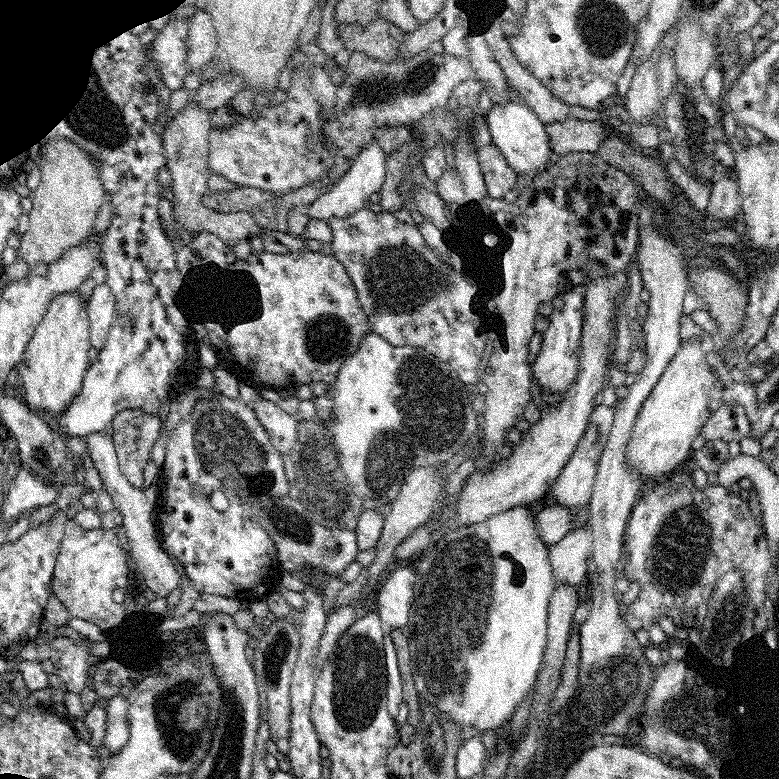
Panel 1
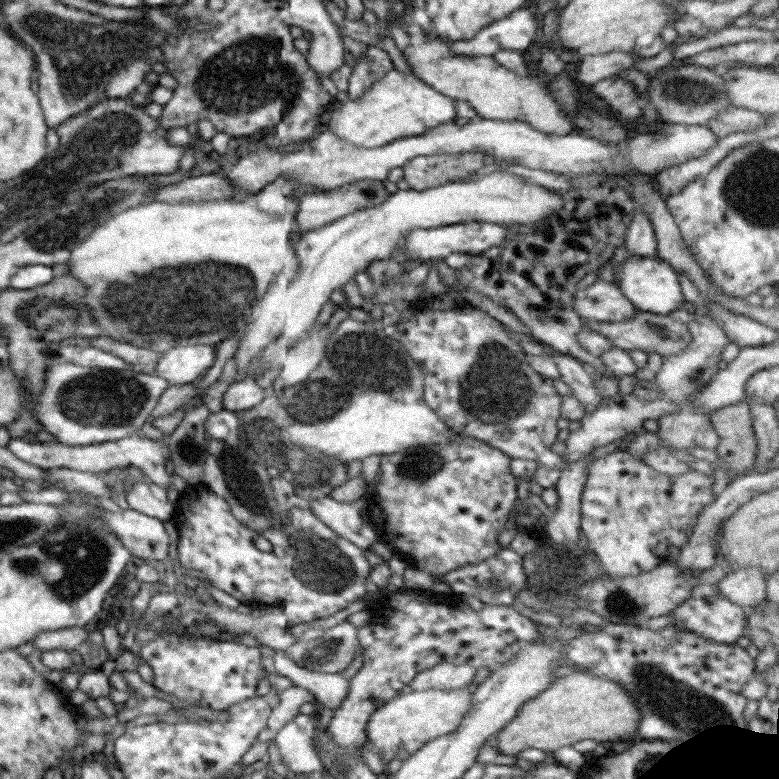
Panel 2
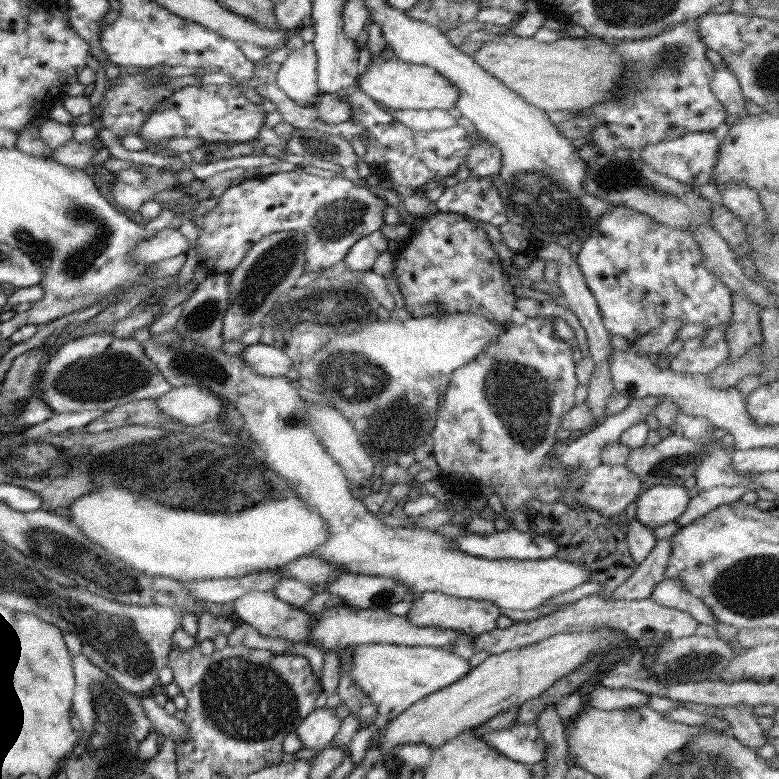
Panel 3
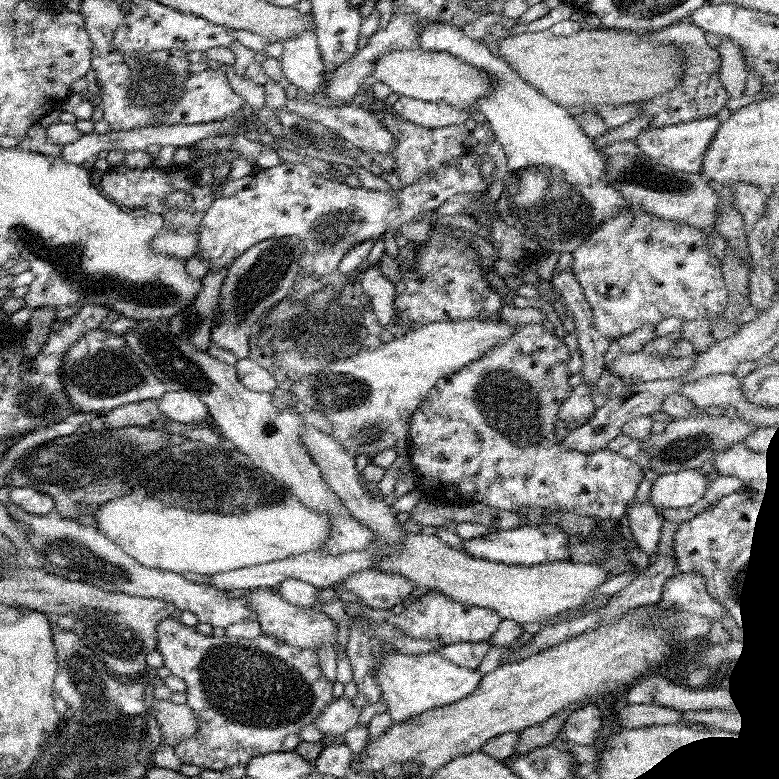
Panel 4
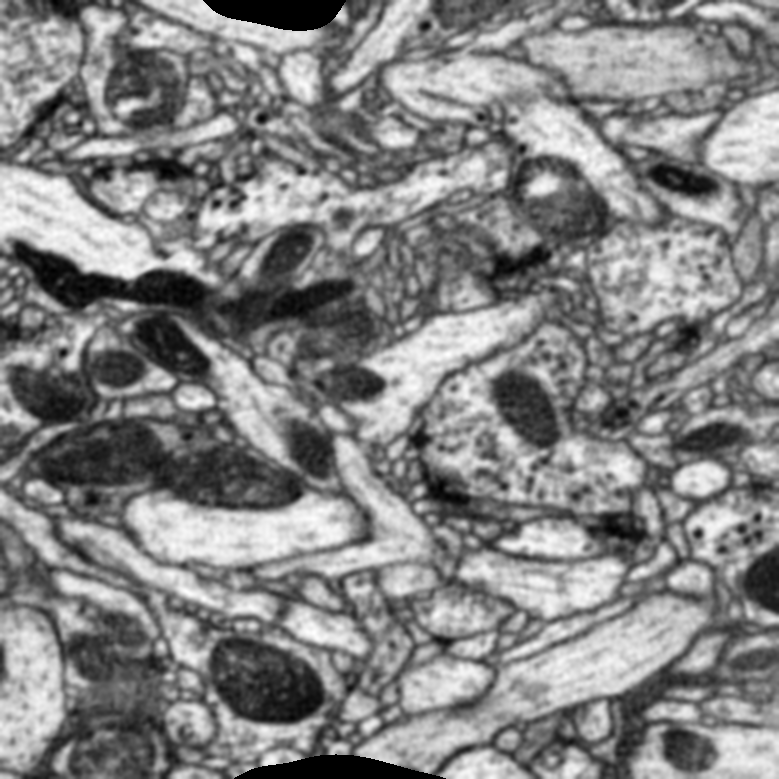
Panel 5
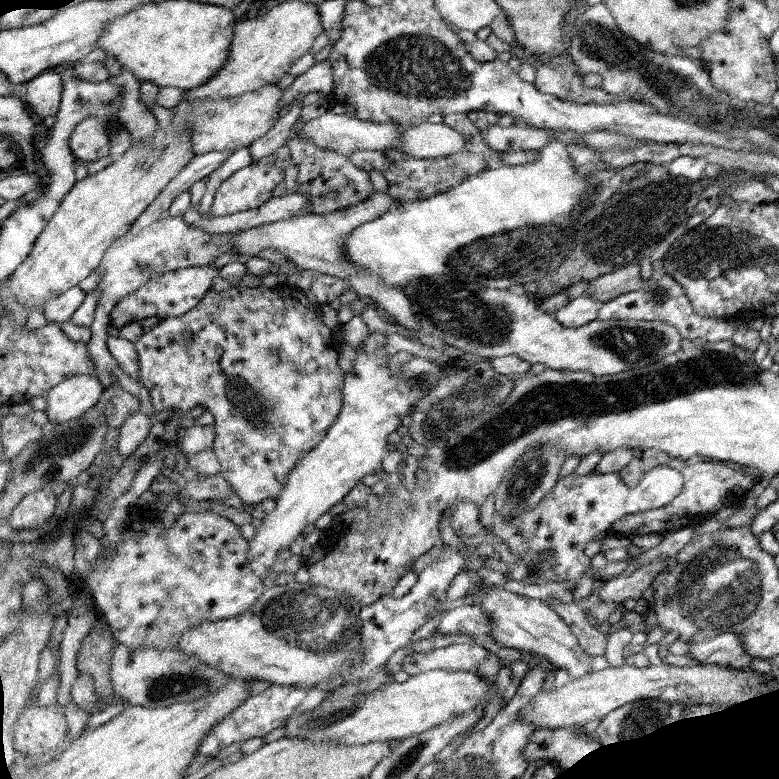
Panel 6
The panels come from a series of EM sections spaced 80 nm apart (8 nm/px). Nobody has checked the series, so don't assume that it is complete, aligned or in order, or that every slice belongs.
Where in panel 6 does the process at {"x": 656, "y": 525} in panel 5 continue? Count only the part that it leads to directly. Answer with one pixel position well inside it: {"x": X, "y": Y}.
{"x": 124, "y": 351}

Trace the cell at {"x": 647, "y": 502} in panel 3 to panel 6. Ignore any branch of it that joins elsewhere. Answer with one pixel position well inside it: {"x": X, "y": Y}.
{"x": 76, "y": 394}

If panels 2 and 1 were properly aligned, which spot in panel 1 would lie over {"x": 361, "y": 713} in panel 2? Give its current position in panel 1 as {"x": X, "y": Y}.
{"x": 71, "y": 410}

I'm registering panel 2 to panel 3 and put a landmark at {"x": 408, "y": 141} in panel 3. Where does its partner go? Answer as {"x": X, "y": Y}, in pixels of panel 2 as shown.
{"x": 421, "y": 651}

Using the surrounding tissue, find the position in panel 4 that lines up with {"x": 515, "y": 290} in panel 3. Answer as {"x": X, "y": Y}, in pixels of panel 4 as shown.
{"x": 506, "y": 296}

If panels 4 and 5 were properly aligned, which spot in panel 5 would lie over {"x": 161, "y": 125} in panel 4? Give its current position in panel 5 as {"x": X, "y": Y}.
{"x": 151, "y": 131}

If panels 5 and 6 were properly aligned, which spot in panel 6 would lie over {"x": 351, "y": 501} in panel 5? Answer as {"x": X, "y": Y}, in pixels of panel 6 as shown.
{"x": 384, "y": 266}

